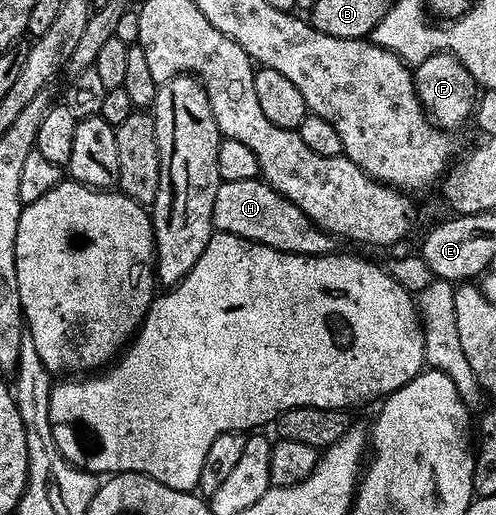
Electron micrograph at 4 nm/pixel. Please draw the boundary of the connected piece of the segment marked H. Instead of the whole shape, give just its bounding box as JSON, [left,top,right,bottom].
[212,178,336,255]

